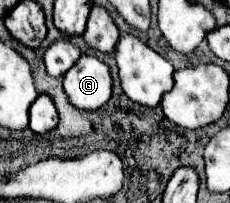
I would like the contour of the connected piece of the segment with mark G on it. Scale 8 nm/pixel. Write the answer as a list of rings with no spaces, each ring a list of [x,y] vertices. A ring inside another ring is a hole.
[[[81,54],[75,66],[65,74],[65,94],[71,104],[81,110],[97,110],[111,98],[111,72],[109,66],[97,56]]]

